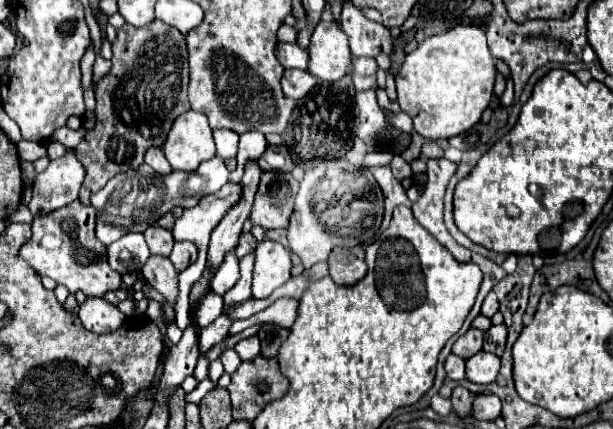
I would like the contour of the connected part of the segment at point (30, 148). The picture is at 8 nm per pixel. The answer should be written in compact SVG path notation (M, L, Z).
M21 139L17 144L18 156L22 161L33 162L47 156L47 150L40 142Z

